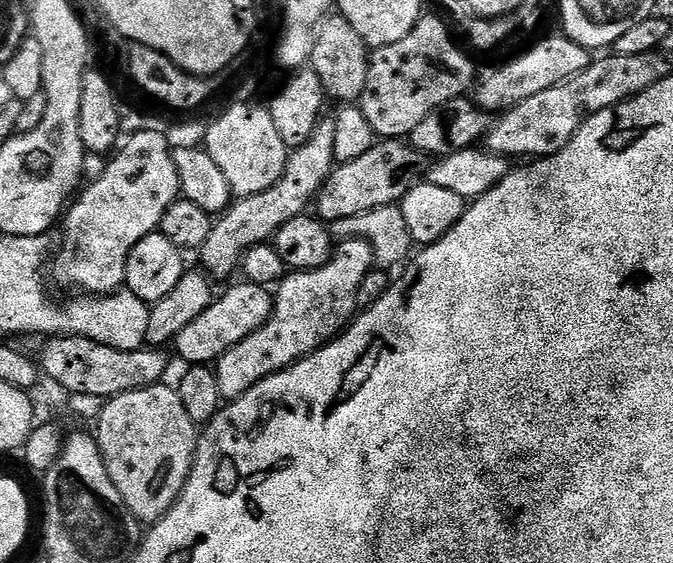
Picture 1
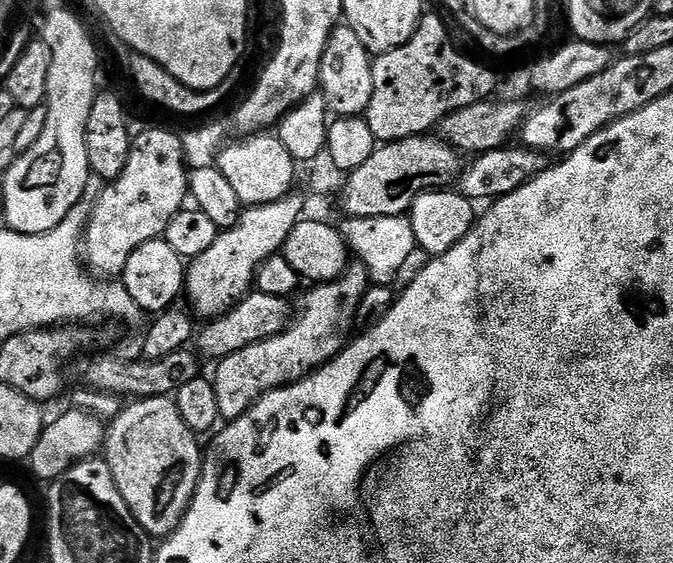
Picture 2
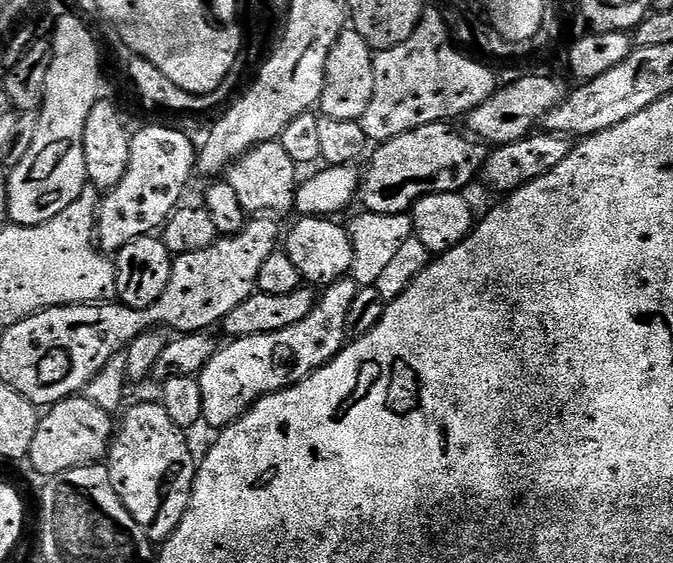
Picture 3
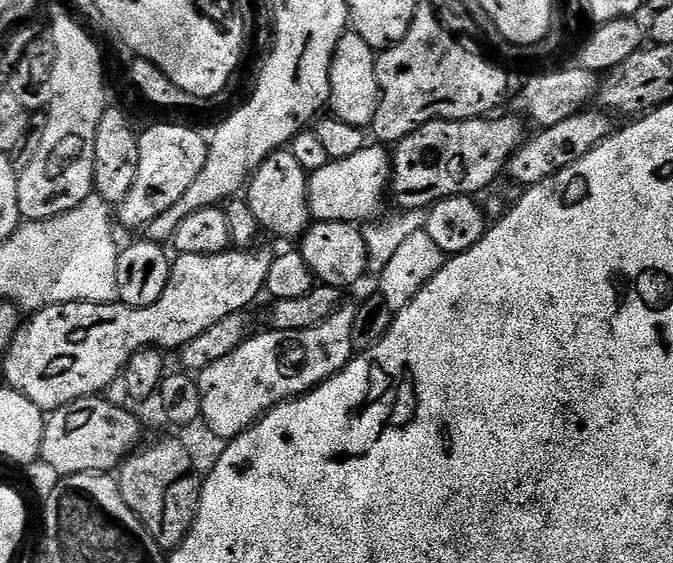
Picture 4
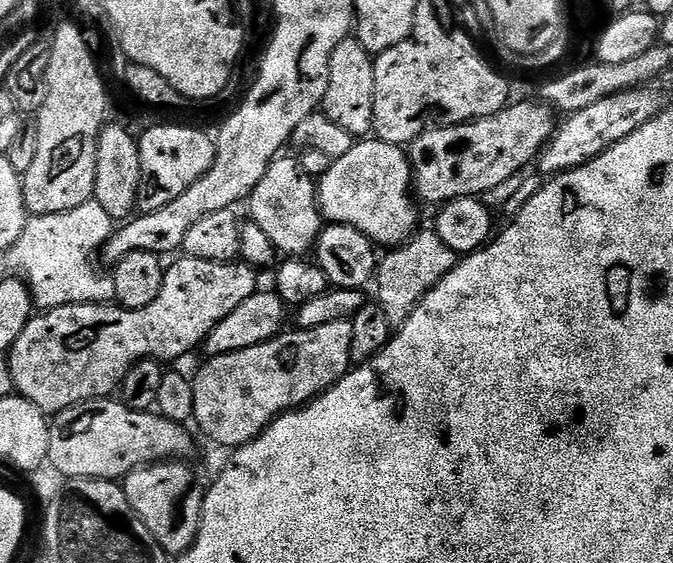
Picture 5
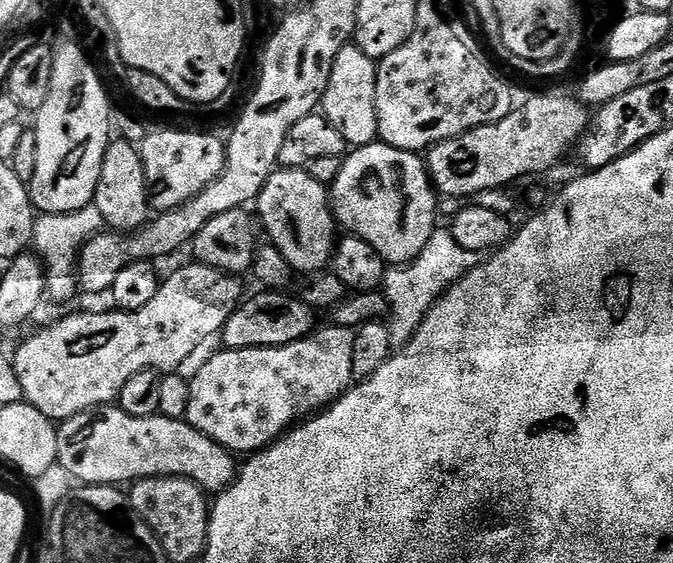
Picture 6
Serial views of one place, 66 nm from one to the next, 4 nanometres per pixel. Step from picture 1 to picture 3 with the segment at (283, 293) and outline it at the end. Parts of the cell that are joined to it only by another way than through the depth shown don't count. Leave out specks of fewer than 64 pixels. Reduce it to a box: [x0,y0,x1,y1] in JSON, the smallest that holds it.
[198,278,358,430]

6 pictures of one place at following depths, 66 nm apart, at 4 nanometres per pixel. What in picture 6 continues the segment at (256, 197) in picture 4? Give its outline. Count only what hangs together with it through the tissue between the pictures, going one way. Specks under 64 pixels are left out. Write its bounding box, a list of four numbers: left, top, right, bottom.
[254,167,338,274]

